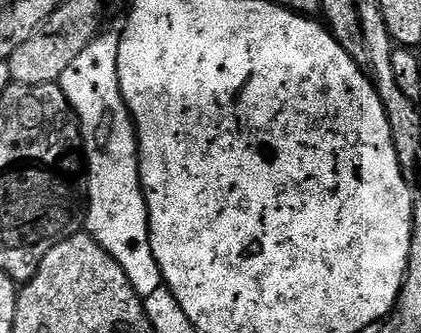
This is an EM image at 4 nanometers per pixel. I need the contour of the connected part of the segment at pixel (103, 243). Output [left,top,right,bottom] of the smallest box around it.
[59,30,165,299]

